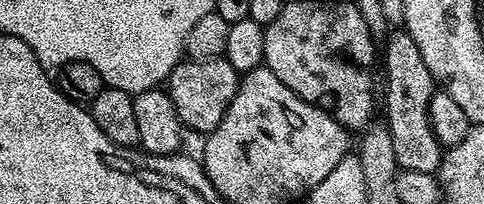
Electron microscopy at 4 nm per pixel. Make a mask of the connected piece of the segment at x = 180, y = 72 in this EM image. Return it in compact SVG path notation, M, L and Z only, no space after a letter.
M225 58L190 59L177 64L167 80L167 90L182 128L200 133L213 131L227 113L237 92L239 73Z

